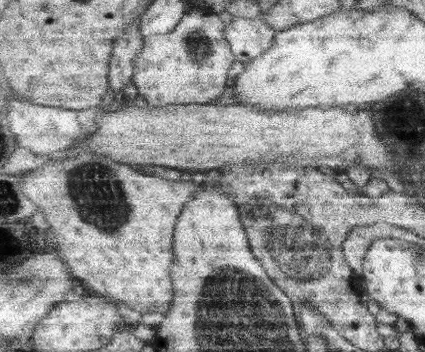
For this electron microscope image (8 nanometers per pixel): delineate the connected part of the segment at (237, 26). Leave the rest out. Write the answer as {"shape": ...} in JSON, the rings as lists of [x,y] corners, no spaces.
{"shape":[[[226,17],[226,37],[232,42],[234,55],[239,62],[260,57],[275,44],[276,30],[263,18]]]}

